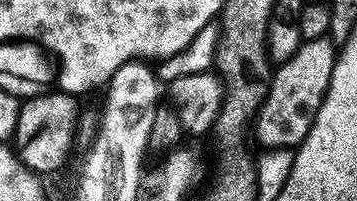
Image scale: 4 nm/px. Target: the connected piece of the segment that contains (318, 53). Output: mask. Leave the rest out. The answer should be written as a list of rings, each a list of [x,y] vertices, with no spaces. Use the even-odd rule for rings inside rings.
[[[329,36],[303,41],[296,55],[273,70],[269,93],[256,118],[258,141],[266,149],[294,149],[308,135],[326,98],[334,64],[338,61],[335,42]]]

